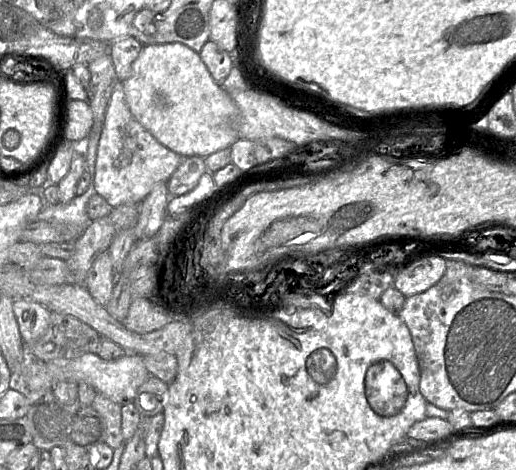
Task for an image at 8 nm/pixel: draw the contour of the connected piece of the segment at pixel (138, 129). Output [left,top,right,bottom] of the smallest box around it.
[94,80,186,208]

